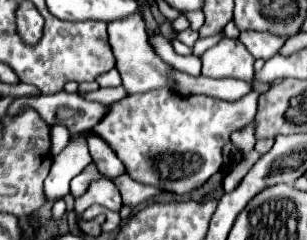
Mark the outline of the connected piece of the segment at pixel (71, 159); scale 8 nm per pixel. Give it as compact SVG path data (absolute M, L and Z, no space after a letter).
M69 140L69 144L53 158L51 172L45 180L45 198L59 200L69 194L69 182L75 178L85 166L91 164L91 156L87 150L87 140Z

